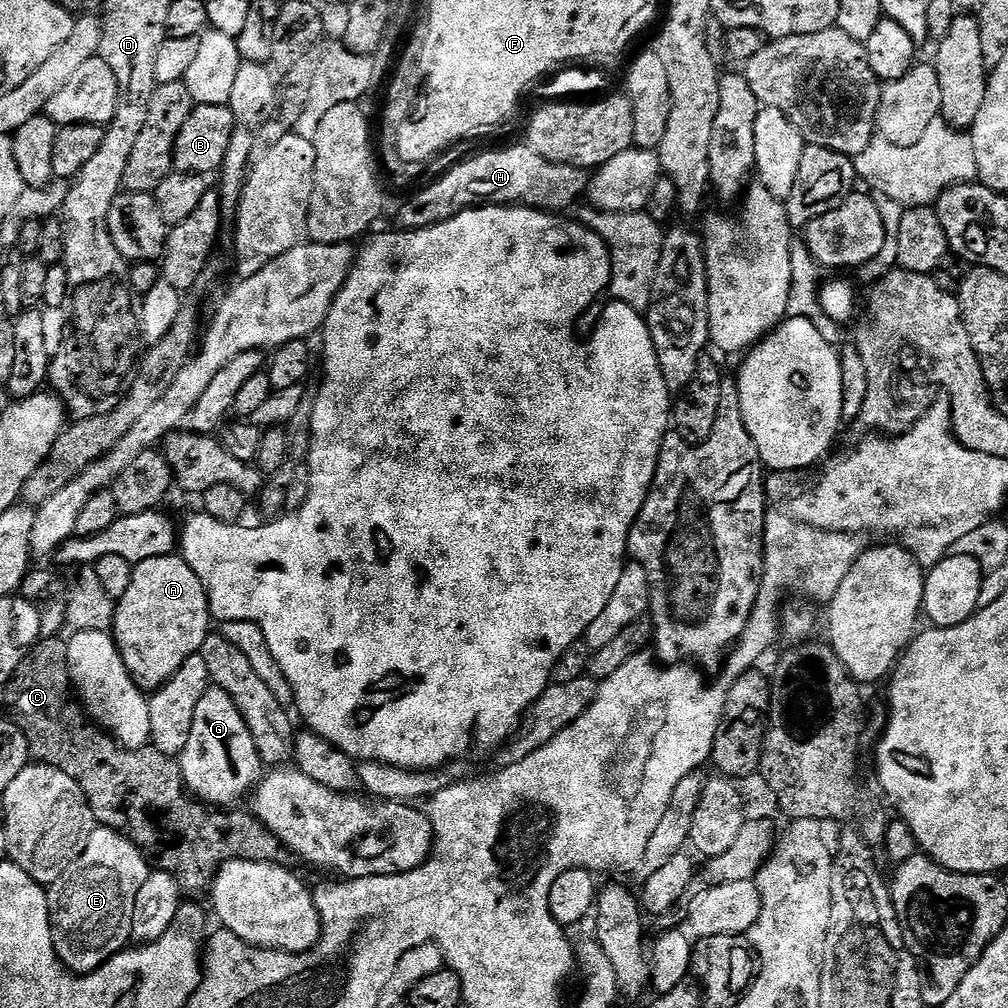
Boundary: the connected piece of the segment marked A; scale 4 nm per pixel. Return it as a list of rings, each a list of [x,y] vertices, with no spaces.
[[[179,554],[146,558],[146,562],[135,565],[132,569],[130,586],[126,594],[116,601],[116,617],[112,623],[111,635],[116,641],[122,662],[134,678],[134,682],[145,694],[151,694],[161,688],[172,675],[186,662],[186,658],[197,655],[210,635],[208,624],[213,623],[212,614],[208,610],[208,595],[194,570]]]

